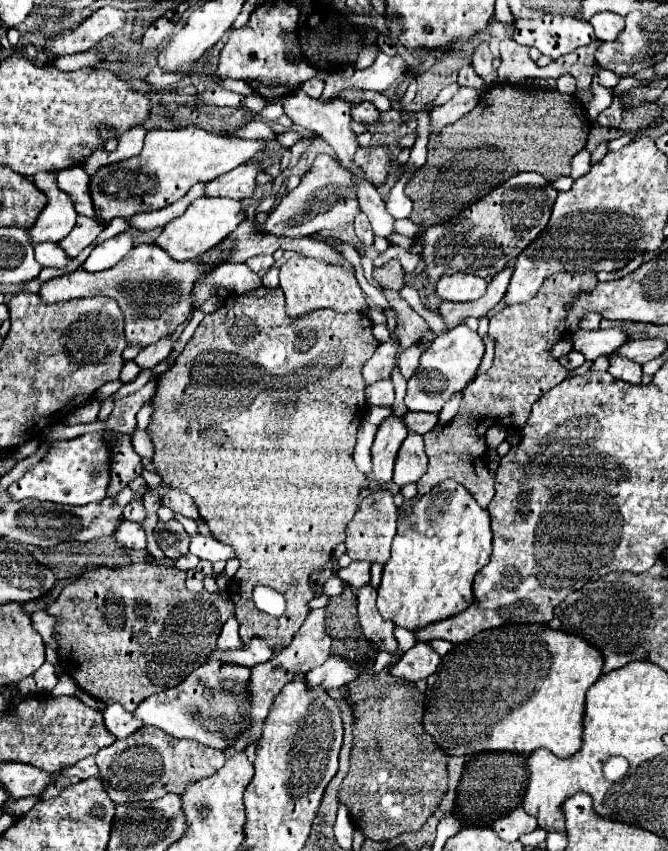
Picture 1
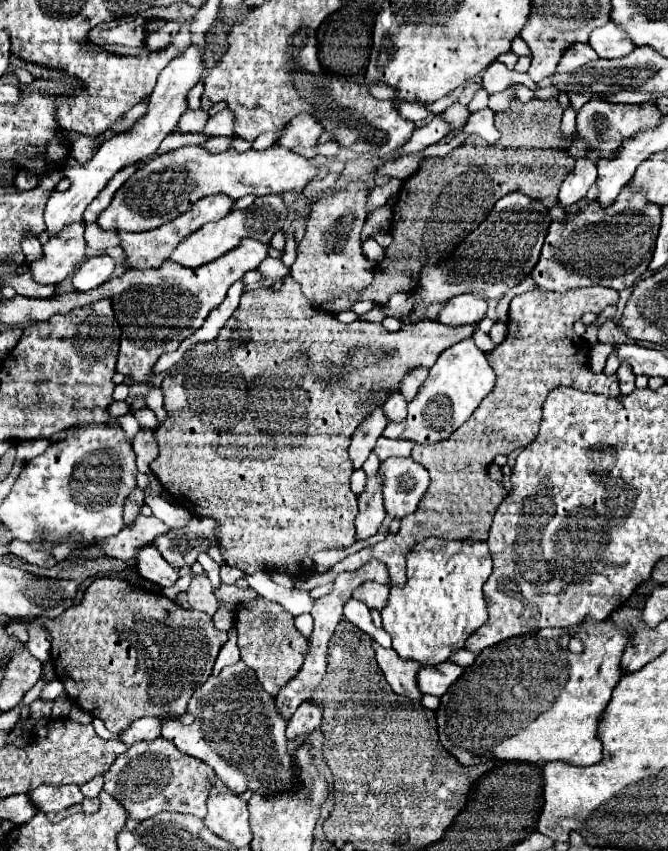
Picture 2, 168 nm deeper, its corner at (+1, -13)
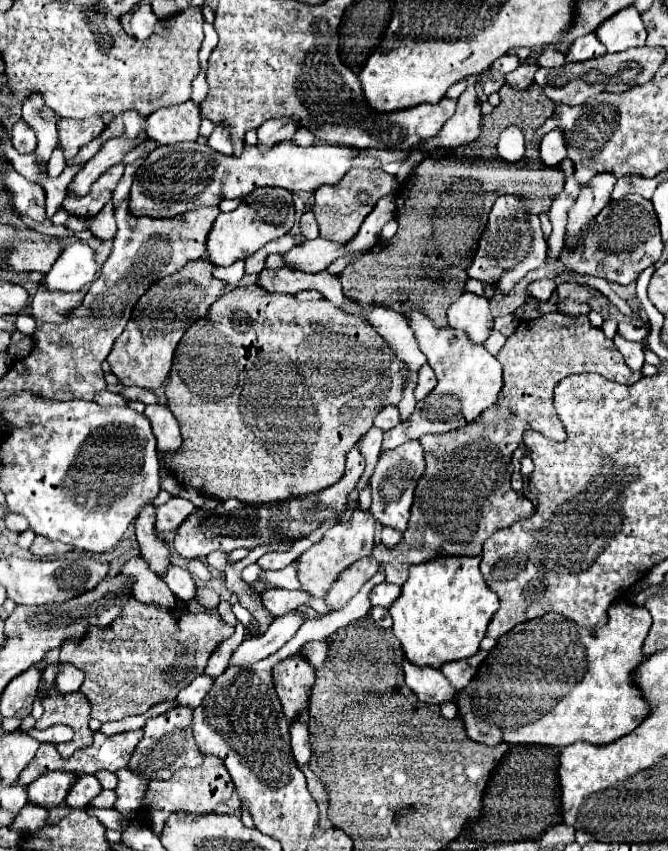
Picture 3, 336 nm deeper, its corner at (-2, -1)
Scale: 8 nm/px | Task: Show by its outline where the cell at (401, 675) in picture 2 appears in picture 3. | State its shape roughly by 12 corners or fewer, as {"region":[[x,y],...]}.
{"region":[[410,665],[406,685],[424,703],[452,701],[456,689],[440,669]]}

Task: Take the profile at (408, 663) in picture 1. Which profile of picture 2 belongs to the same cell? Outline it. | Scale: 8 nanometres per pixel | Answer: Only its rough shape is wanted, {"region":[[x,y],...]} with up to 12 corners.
{"region":[[455,663],[429,665],[419,671],[419,687],[445,695],[463,675]]}

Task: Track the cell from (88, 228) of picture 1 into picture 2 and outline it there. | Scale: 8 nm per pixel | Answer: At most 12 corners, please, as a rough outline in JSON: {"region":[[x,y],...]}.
{"region":[[85,223],[49,237],[31,263],[41,285],[57,285],[85,257]]}

